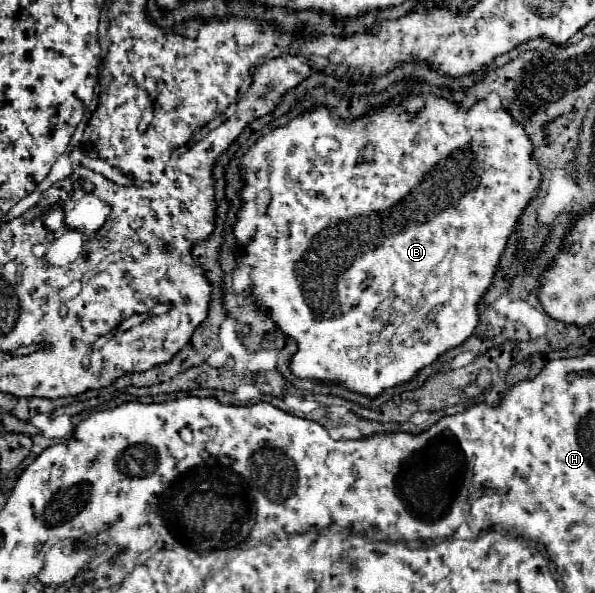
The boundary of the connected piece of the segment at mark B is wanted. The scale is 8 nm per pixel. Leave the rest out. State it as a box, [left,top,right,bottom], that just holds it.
[233,94,541,398]

